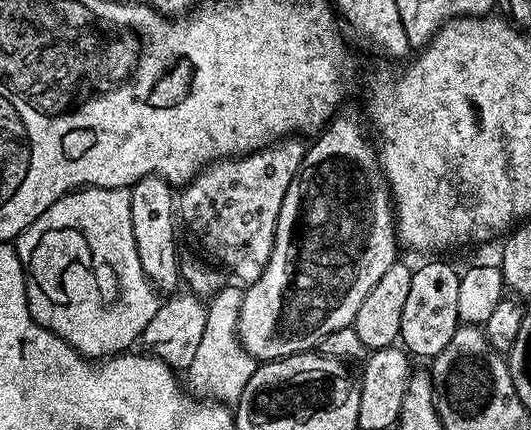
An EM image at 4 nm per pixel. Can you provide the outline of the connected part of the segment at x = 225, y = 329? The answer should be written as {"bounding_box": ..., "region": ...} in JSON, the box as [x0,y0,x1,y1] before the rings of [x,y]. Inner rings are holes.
{"bounding_box":[185,285,257,404],"region":[[[238,285],[226,286],[210,295],[206,303],[205,332],[193,356],[193,364],[189,364],[185,372],[185,386],[196,399],[234,404],[239,401],[241,392],[245,392],[245,384],[249,384],[257,363],[239,343],[239,309],[243,303],[243,290]]]}

